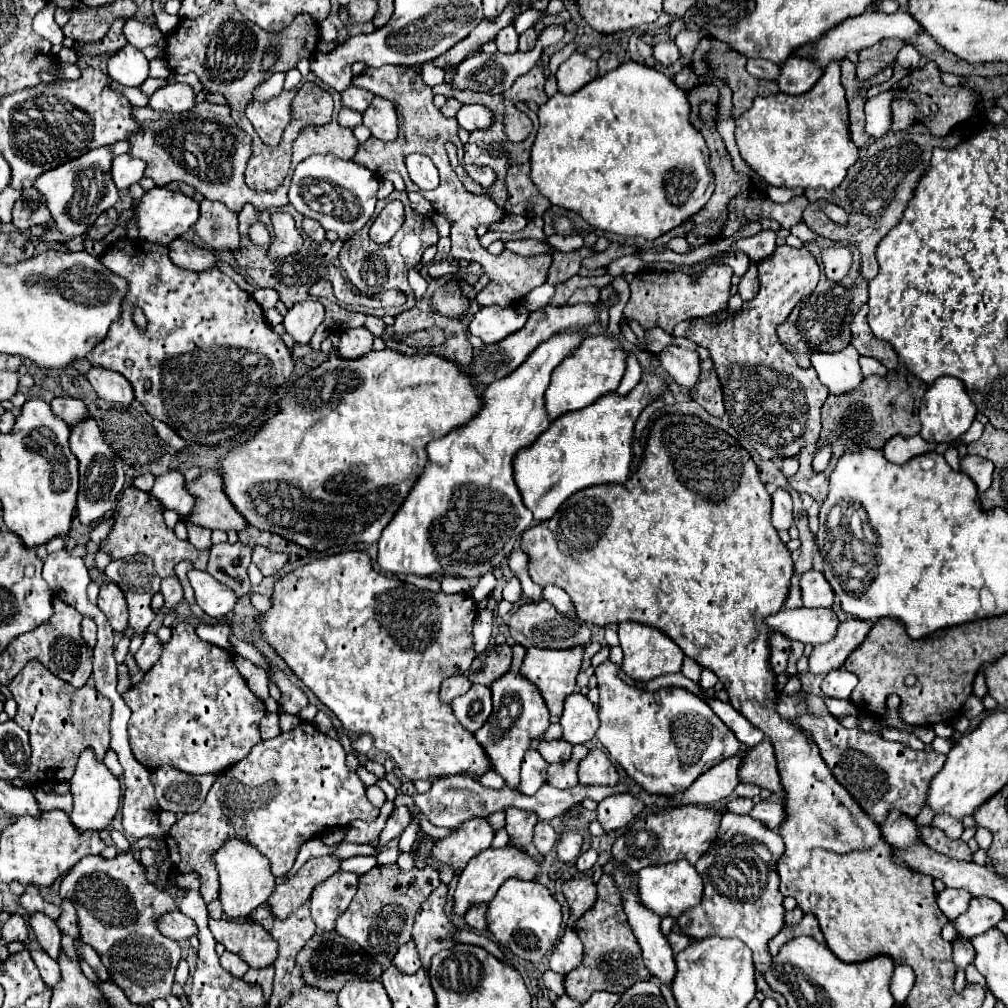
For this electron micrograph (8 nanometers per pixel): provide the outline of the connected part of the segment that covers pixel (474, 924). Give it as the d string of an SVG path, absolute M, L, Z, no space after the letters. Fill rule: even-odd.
M476 904L472 906L470 912L466 912L464 916L466 924L478 932L484 932L486 930L486 904Z

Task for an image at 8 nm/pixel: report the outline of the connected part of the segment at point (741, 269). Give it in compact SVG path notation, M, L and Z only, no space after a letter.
M730 254L730 258L726 258L724 264L728 264L734 270L734 274L744 276L750 266L750 258L746 258L746 254Z

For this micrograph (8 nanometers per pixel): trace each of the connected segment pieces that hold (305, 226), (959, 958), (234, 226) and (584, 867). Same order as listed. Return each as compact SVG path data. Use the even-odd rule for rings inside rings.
M304 218L302 220L302 230L314 240L314 242L324 242L324 234L326 230L322 230L322 226L318 226L318 222L314 222L312 218Z
M956 940L954 942L954 964L958 968L966 968L972 962L974 962L974 948L972 948L972 944L968 940L964 940L964 942Z
M202 200L200 218L192 228L214 250L238 250L238 214L230 212L222 202Z
M590 848L590 850L586 850L586 852L582 852L580 856L578 856L578 860L576 860L576 868L578 868L578 872L588 872L594 864L596 864L596 860L598 860L598 852L594 850L594 848Z

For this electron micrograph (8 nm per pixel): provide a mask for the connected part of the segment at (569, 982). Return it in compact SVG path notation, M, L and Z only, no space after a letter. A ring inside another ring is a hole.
M602 874L602 878L598 880L598 900L594 908L590 908L576 922L574 930L584 944L584 960L578 968L574 968L564 976L564 988L570 998L578 1002L586 1002L596 990L622 994L626 988L634 986L636 982L652 978L642 962L642 950L638 946L638 940L634 938L630 924L626 924L622 896L616 888L614 878L610 878L608 874Z

